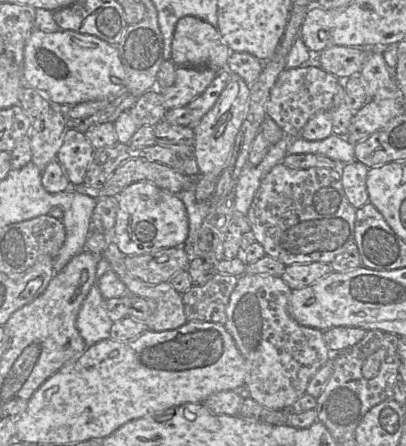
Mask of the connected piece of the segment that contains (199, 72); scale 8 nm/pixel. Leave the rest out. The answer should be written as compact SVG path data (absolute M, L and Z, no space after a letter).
M176 66L174 84L165 90L159 90L165 109L187 106L205 91L217 72L219 71L210 68Z

